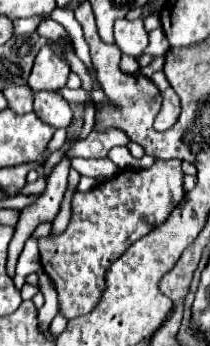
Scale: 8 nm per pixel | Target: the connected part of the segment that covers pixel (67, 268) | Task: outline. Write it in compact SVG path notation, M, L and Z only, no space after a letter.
M157 160L147 170L123 170L112 179L97 184L97 190L89 192L75 192L71 202L71 220L65 232L61 234L49 234L45 238L39 238L39 254L45 274L53 280L57 294L59 294L59 310L67 318L77 318L89 314L101 300L105 290L105 274L109 266L141 236L151 232L157 224L169 216L169 212L175 208L175 204L183 198L183 172L181 172L181 160Z

